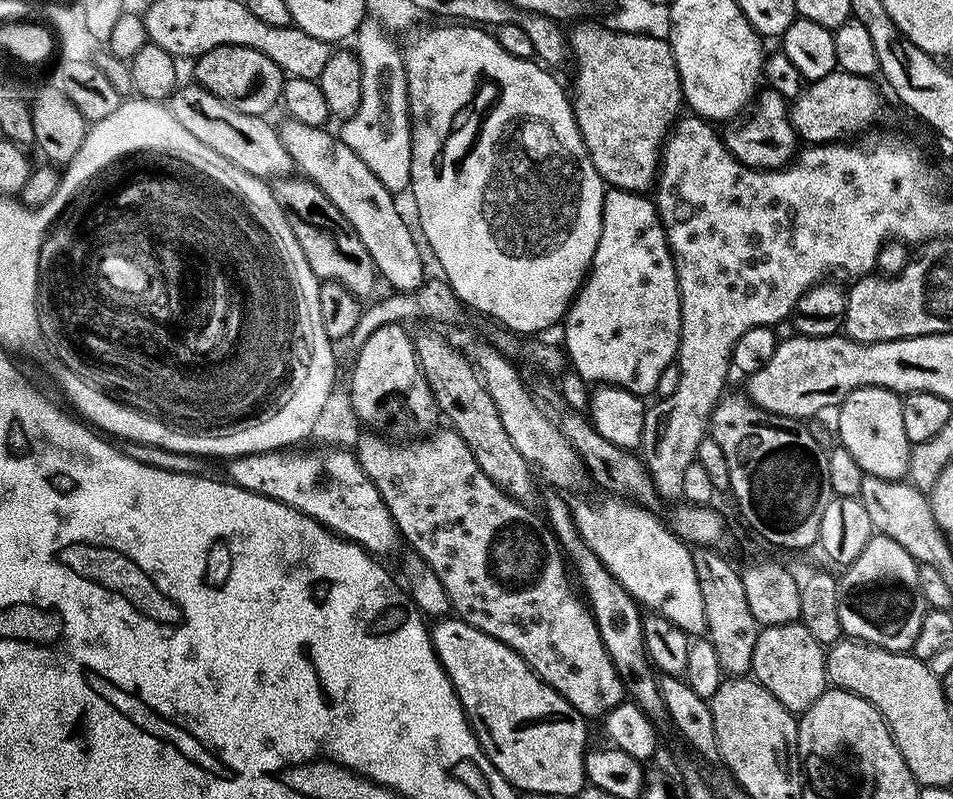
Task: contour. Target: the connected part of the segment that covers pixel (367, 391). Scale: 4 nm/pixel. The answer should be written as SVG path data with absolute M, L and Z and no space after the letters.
M400 322L392 323L396 324L374 329L356 356L350 385L352 411L365 429L380 434L387 433L387 428L408 436L431 433L438 424L436 399L420 369L413 337Z

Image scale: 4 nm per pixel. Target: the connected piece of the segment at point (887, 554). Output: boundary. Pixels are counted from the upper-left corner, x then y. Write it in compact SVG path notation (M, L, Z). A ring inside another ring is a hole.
M872 535L858 558L847 565L845 572L848 573L838 580L841 633L845 637L872 644L875 648L911 653L926 611L922 590L918 586L919 569L915 558L906 554L894 538Z

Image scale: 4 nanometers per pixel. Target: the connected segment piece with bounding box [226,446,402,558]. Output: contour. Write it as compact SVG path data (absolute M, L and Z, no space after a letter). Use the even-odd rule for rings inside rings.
M315 446L305 452L300 450L279 450L273 452L250 453L249 456L238 456L227 461L228 476L231 483L242 490L250 490L254 494L262 494L274 502L289 504L294 510L309 516L311 520L329 528L337 536L361 544L365 552L371 552L377 558L384 558L387 552L395 550L402 544L402 537L386 502L382 502L382 494L370 482L370 478L362 470L355 455L347 447Z

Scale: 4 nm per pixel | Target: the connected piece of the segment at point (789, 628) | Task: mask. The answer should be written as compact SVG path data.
M799 622L761 627L754 642L751 675L763 688L770 690L782 706L794 714L803 714L830 684L825 645L818 643L814 634L810 634L810 630Z

